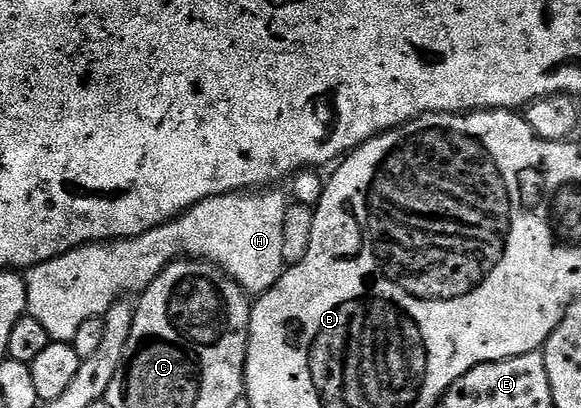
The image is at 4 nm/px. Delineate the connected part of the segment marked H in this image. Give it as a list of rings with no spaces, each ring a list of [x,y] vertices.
[[[246,190],[207,198],[194,208],[188,208],[176,220],[160,224],[141,236],[82,244],[79,248],[72,248],[67,254],[36,264],[24,273],[28,315],[43,325],[50,341],[68,344],[75,338],[79,326],[87,322],[87,318],[104,317],[105,311],[124,297],[121,296],[124,292],[144,292],[151,286],[151,282],[155,282],[155,278],[159,278],[161,271],[178,257],[208,260],[210,264],[216,264],[221,271],[226,272],[250,297],[260,296],[262,292],[271,290],[275,282],[279,282],[287,265],[298,264],[307,254],[307,246],[311,246],[313,208],[293,202],[285,212],[284,194],[273,191],[277,190]]]

